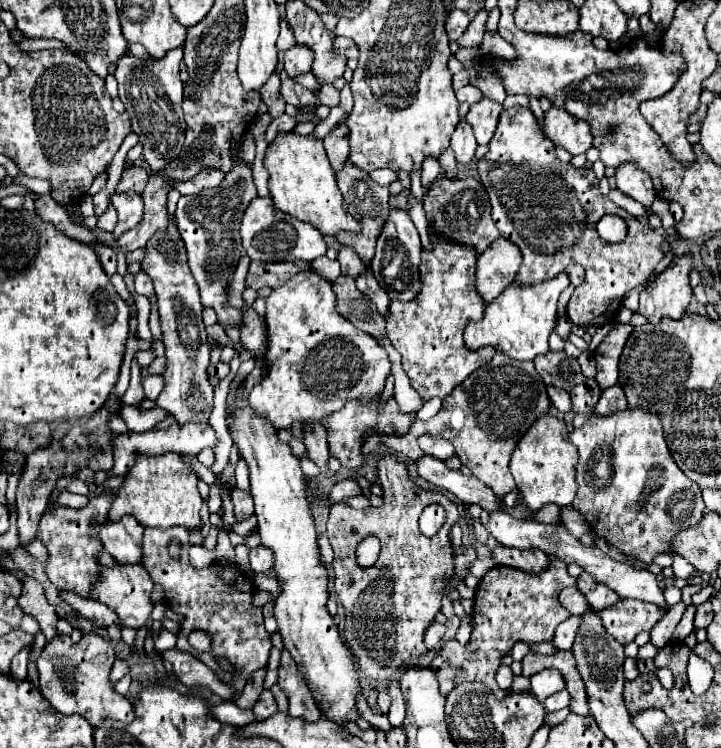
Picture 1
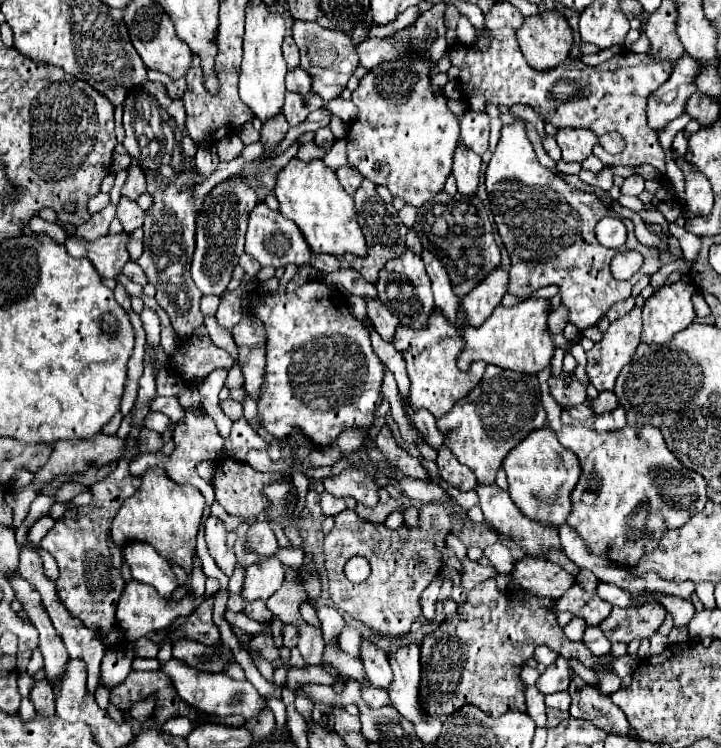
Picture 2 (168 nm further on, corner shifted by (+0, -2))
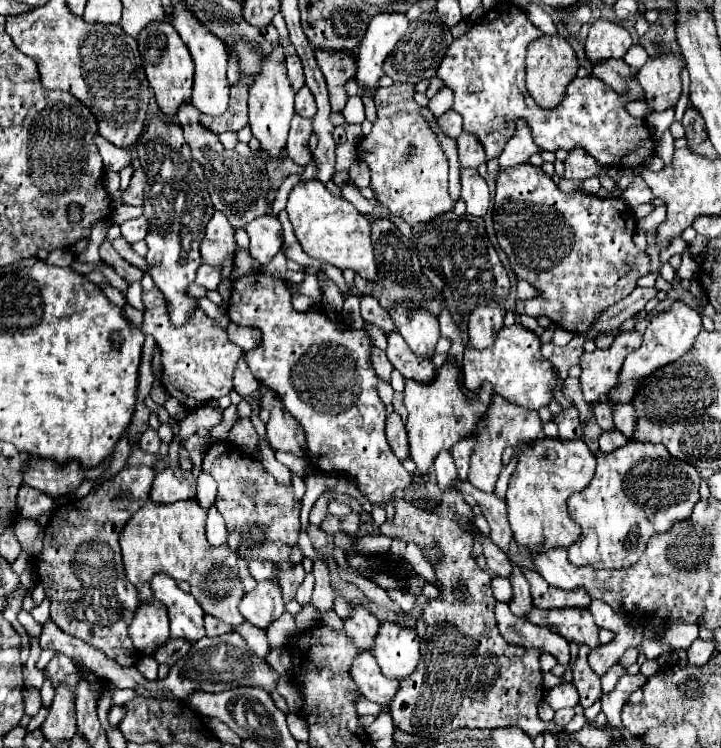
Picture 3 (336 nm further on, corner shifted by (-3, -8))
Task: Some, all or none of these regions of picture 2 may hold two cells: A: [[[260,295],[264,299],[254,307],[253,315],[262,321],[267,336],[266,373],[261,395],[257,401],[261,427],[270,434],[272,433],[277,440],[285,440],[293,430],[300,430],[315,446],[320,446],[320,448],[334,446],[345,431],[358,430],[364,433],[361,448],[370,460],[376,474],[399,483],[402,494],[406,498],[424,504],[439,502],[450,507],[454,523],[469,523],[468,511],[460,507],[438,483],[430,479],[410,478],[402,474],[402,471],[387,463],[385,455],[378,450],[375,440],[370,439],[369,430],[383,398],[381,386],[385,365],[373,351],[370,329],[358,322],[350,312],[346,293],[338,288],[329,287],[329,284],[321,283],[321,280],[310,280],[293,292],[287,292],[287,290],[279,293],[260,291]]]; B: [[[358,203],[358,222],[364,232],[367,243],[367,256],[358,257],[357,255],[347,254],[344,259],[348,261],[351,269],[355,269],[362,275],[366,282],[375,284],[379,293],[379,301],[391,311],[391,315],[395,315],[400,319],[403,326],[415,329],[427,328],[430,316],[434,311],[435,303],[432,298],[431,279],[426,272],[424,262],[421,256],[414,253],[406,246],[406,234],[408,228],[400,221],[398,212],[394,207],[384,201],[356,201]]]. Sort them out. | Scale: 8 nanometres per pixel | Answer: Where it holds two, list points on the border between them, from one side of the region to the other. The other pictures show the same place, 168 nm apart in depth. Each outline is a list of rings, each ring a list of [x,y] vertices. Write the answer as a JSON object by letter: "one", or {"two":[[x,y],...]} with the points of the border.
{"A":"one","B":{"two":[[406,247],[400,255],[392,258],[378,272],[375,284]]}}

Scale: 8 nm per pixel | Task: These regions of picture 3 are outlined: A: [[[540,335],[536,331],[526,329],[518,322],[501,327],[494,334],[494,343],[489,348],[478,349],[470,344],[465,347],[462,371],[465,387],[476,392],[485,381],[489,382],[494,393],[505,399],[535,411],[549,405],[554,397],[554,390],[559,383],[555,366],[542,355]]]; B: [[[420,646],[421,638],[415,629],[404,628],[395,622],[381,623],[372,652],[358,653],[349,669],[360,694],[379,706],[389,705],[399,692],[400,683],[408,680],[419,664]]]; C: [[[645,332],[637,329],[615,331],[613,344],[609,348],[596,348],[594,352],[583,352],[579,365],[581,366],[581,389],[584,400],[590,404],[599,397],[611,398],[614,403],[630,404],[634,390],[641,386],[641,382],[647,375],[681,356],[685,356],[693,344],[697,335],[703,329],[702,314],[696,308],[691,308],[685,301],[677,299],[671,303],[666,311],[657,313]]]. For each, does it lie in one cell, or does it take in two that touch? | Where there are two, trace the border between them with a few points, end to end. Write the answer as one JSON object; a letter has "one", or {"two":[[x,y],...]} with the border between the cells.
{"A":"one","B":{"two":[[372,652],[371,654],[382,673],[389,679],[395,679],[399,683]]},"C":{"two":[[644,333],[642,343],[622,363],[619,372],[619,383],[608,396]]}}

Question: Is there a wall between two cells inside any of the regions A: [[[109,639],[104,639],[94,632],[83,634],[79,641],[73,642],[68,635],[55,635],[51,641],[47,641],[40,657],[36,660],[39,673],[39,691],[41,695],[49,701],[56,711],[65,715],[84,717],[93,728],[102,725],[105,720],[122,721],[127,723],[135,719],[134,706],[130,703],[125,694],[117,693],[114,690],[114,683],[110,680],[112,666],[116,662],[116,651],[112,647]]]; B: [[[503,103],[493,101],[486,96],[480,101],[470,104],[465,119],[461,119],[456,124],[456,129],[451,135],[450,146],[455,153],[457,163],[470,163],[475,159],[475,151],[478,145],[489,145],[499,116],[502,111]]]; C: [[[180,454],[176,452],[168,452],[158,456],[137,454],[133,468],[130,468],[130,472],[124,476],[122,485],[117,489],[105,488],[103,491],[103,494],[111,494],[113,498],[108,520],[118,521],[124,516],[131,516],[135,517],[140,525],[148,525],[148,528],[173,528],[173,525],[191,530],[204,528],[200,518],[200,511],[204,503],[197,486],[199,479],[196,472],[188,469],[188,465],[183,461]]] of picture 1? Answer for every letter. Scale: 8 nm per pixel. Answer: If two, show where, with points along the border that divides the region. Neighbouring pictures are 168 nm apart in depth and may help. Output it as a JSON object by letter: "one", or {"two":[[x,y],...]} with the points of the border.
{"A":"one","B":{"two":[[465,119],[473,132],[474,138],[479,143]]},"C":"one"}

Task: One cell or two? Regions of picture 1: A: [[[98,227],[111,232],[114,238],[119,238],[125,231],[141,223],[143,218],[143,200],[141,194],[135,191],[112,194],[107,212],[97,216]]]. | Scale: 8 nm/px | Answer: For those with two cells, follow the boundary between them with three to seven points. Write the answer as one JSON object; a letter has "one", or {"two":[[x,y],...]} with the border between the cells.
{"A":{"two":[[112,201],[116,212],[116,222],[111,231]]}}

